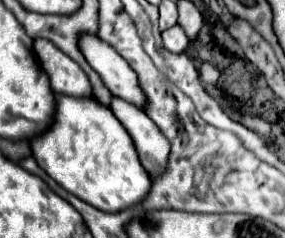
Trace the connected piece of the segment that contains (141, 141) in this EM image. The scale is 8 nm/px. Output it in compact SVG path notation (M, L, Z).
M112 97L110 111L116 115L116 119L124 125L124 129L132 137L142 167L150 175L160 173L166 167L168 141L166 137L162 137L154 121L150 121L150 117L146 117L146 113L140 111L136 105L122 101L120 97Z

